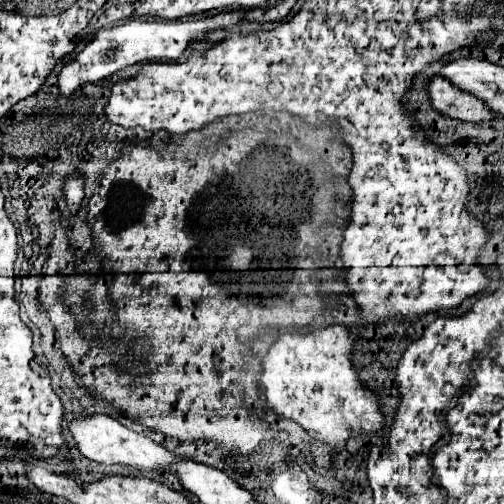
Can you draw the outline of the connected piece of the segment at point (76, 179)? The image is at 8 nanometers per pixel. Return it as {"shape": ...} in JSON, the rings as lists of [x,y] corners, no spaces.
{"shape":[[[76,170],[70,174],[68,182],[64,184],[64,196],[66,196],[66,202],[68,202],[68,210],[72,214],[78,212],[80,202],[84,198],[84,180],[82,180],[82,176]]]}

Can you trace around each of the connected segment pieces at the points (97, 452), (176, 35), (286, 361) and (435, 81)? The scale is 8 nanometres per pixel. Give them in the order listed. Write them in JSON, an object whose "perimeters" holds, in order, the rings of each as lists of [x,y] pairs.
{"perimeters":[[[[76,414],[70,420],[68,430],[78,444],[78,450],[86,458],[96,460],[100,464],[128,464],[128,466],[136,466],[140,470],[152,470],[162,464],[172,466],[176,462],[174,454],[168,452],[164,446],[160,446],[152,438],[138,434],[136,430],[124,426],[120,420],[116,420],[110,414]]],[[[236,10],[236,12],[222,12],[216,16],[204,16],[200,20],[194,22],[140,22],[140,20],[130,20],[122,26],[114,26],[110,30],[100,30],[96,34],[96,38],[92,42],[88,42],[84,46],[84,50],[70,62],[64,64],[62,72],[58,74],[58,92],[62,96],[70,96],[72,92],[78,90],[78,86],[82,84],[96,84],[98,80],[126,68],[132,64],[142,64],[142,62],[176,62],[182,52],[186,50],[188,42],[192,40],[202,40],[202,38],[194,38],[200,32],[208,32],[216,26],[226,26],[232,24],[240,18],[246,18],[246,12]]],[[[330,326],[314,330],[306,336],[285,333],[262,358],[262,384],[268,406],[302,424],[308,432],[316,432],[312,452],[318,466],[330,466],[332,448],[342,448],[350,436],[378,432],[382,426],[382,412],[378,398],[368,392],[354,376],[350,350],[356,334],[344,326]]],[[[434,76],[428,82],[428,98],[436,112],[462,122],[484,122],[496,118],[478,98],[454,88],[446,78]]]]}

